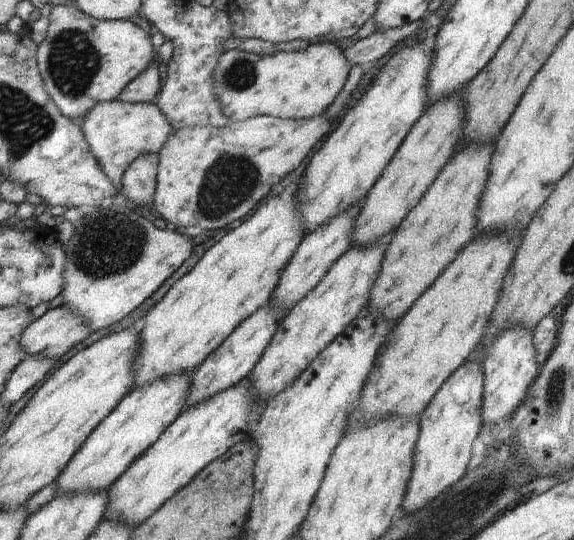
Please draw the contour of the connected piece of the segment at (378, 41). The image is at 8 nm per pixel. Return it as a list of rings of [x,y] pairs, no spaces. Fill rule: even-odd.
[[[414,20],[400,28],[390,28],[390,30],[382,30],[382,32],[375,30],[363,39],[353,39],[350,46],[339,45],[339,47],[347,57],[349,66],[361,64],[363,67],[367,67],[382,58],[384,54],[388,54],[398,42],[415,34],[421,24],[422,20]]]

